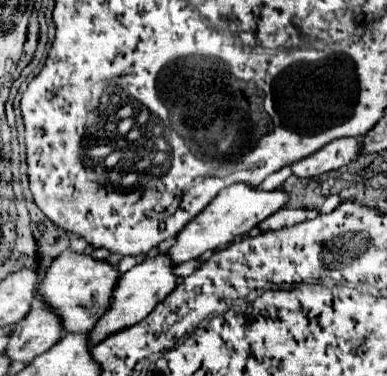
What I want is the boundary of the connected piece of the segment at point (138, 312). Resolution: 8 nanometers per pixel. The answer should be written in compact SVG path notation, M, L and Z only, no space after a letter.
M164 253L144 259L142 263L138 263L136 267L132 267L124 275L120 275L116 289L112 291L112 301L110 301L108 311L104 313L104 317L100 317L100 321L96 321L96 325L88 333L90 345L98 345L100 341L110 337L112 333L132 327L134 323L140 323L176 285L178 285L178 277L174 275L174 265L172 265L170 257Z

